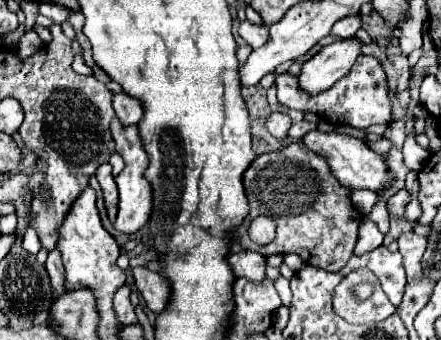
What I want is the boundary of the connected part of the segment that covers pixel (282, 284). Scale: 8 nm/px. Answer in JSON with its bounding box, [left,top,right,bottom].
[274,278,292,306]

